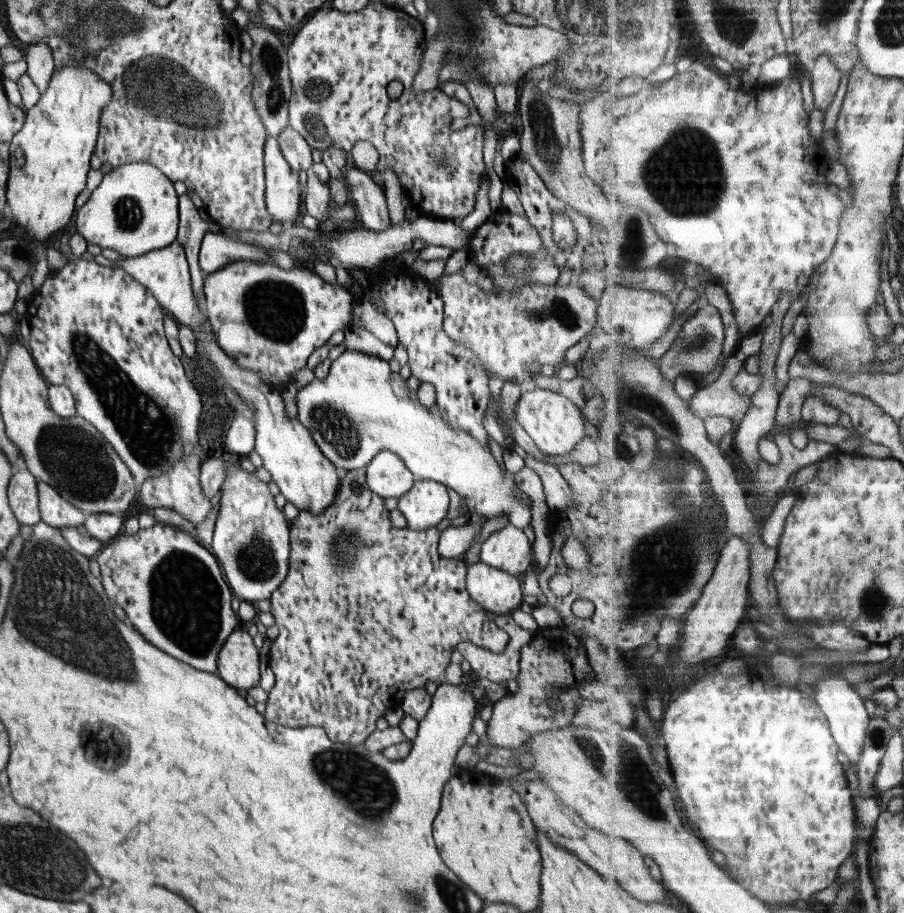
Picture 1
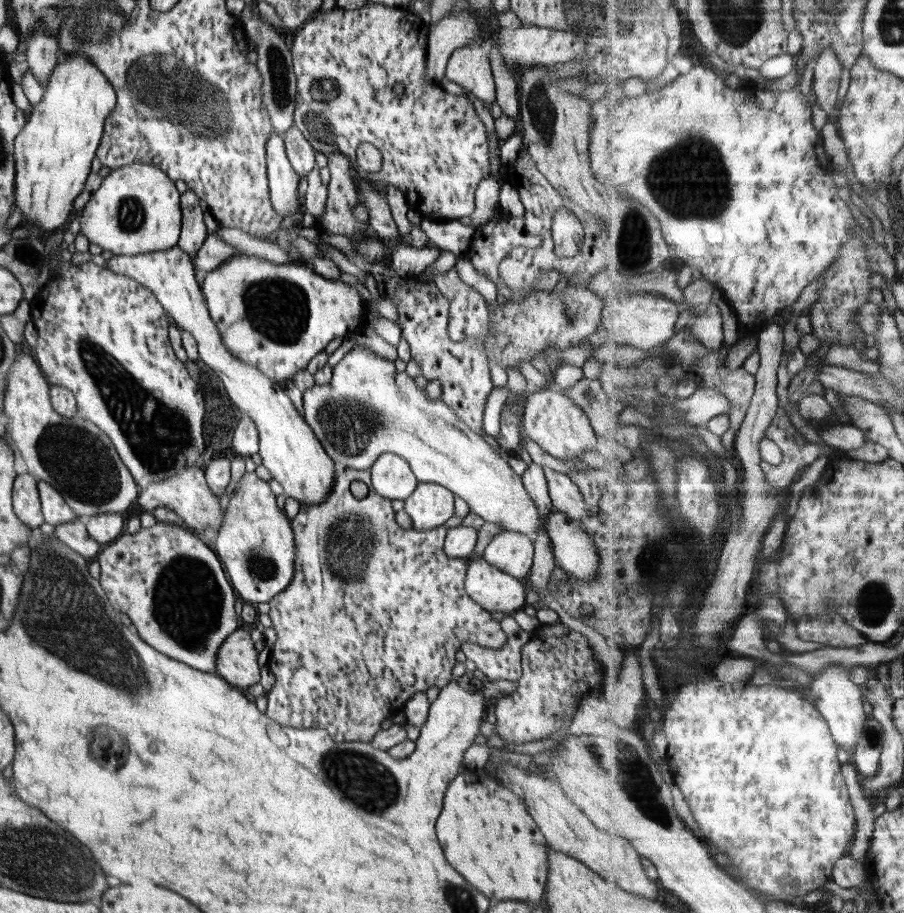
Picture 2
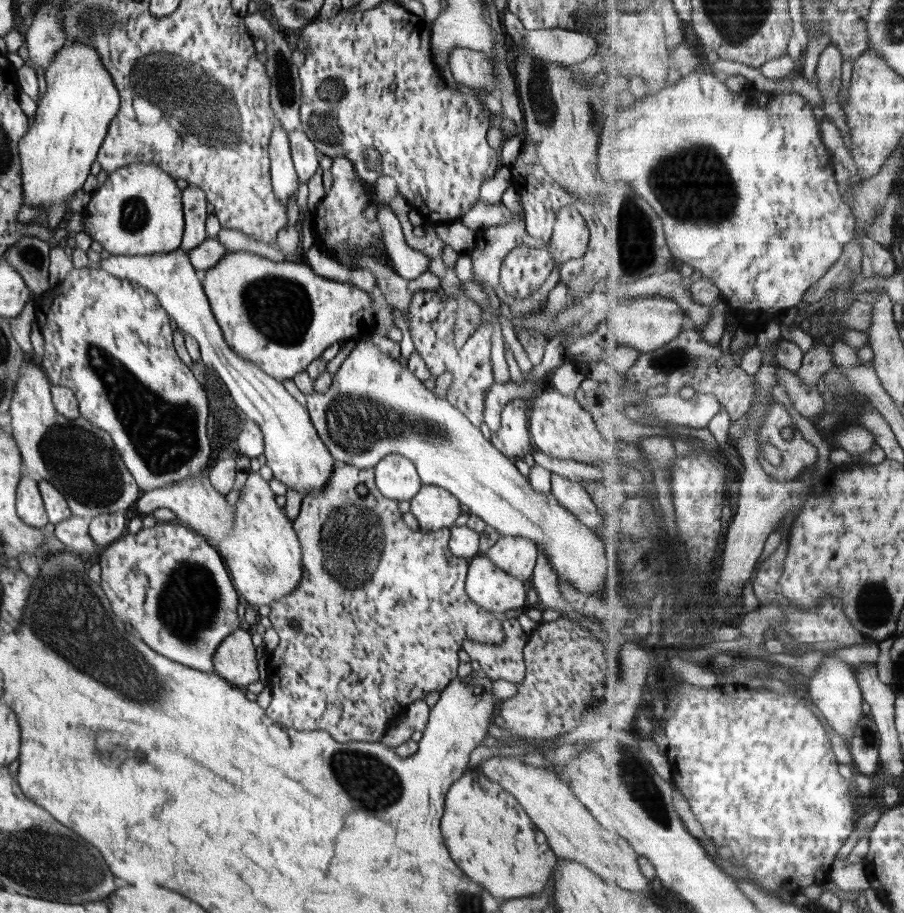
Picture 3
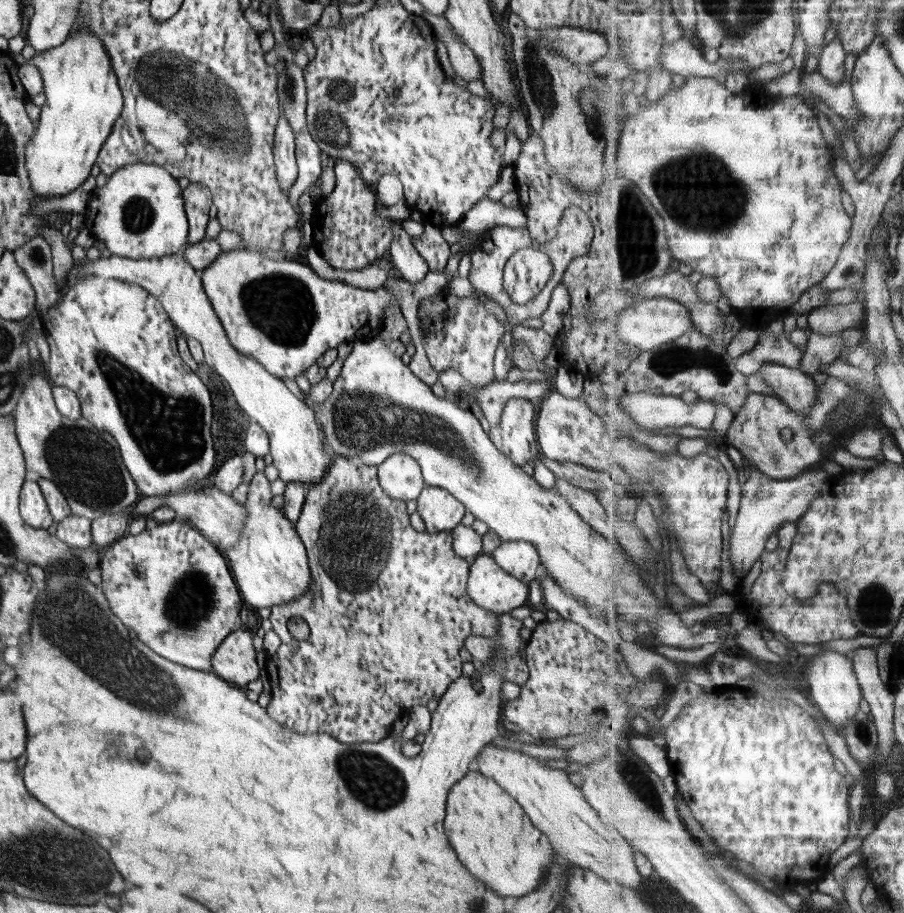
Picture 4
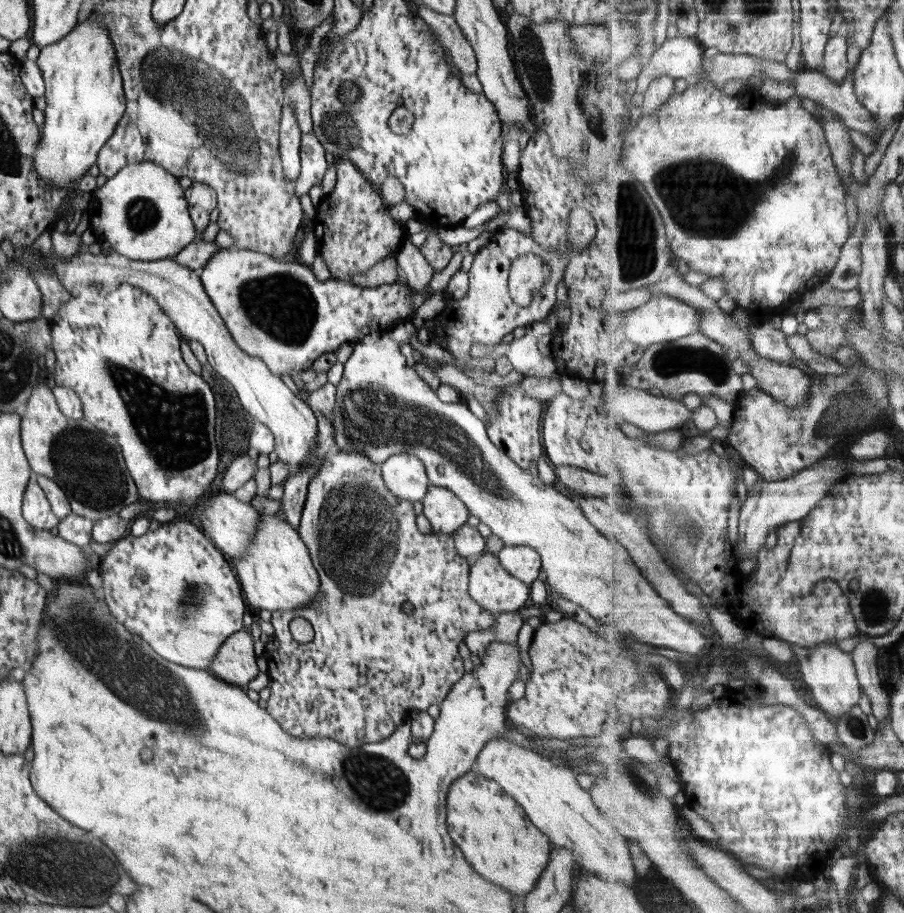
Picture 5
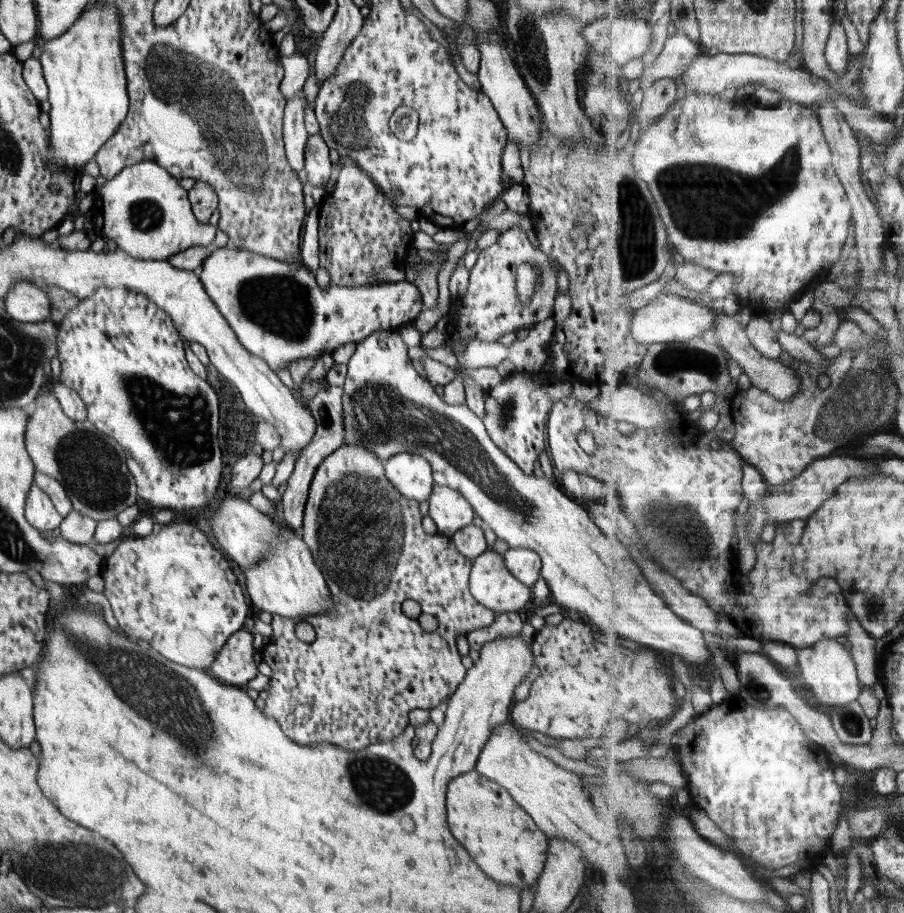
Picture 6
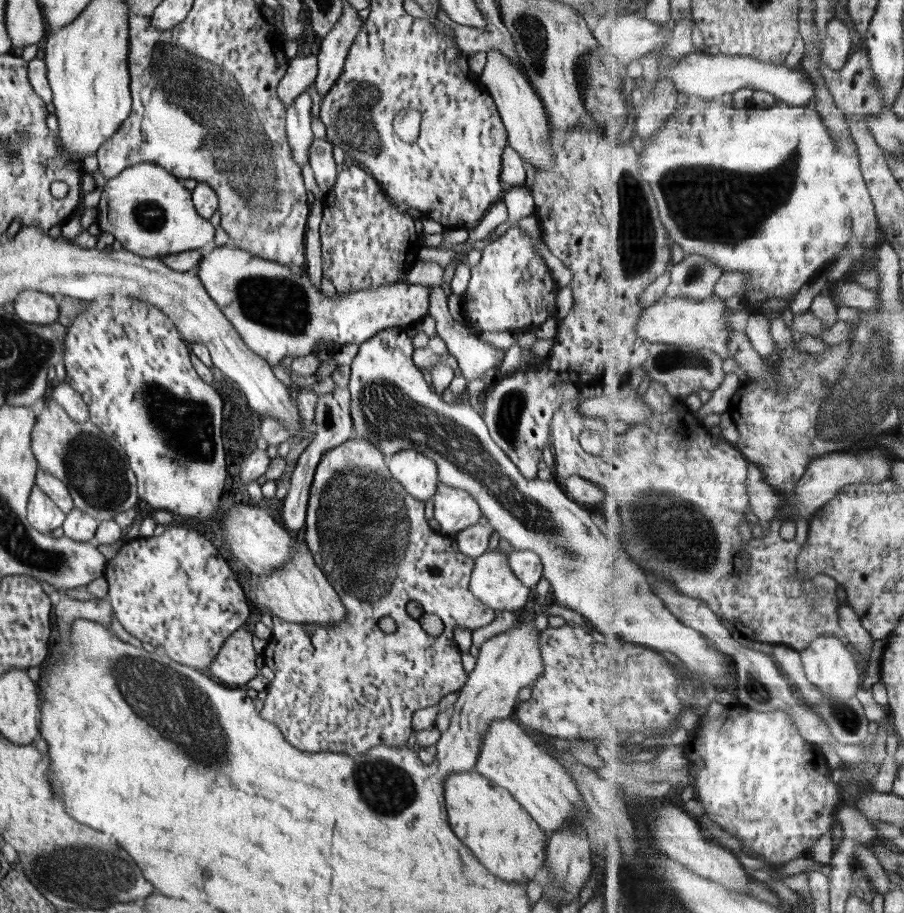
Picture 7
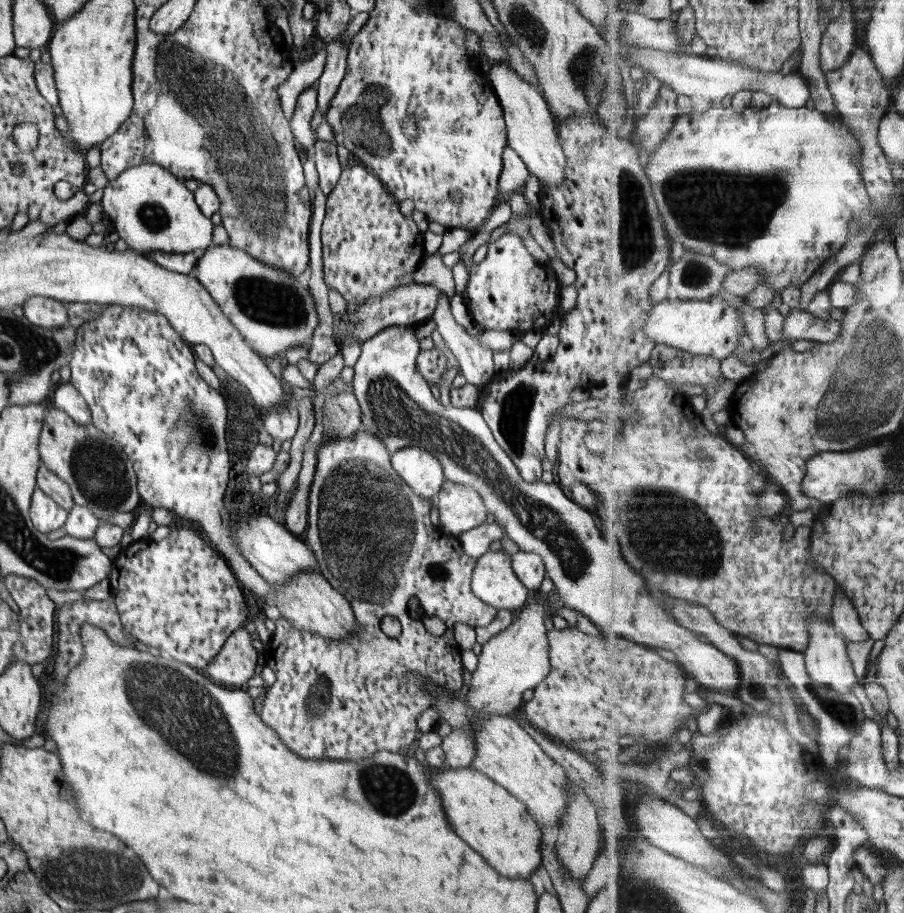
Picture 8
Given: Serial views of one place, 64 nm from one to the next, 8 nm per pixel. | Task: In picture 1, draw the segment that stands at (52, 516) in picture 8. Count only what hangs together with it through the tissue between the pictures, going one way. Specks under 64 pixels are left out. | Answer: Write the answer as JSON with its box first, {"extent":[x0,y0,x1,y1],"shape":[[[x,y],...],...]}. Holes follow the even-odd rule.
{"extent":[7,471,41,526],"shape":[[[28,471],[14,472],[7,487],[7,498],[16,521],[33,526],[41,522],[36,478]]]}

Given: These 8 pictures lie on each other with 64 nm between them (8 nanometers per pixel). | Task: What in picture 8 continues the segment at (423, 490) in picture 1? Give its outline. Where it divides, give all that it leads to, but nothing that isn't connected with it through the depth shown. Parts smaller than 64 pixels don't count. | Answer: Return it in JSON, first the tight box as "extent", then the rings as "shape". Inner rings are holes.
{"extent":[435,481,488,536],"shape":[[[445,481],[435,502],[440,515],[440,529],[445,534],[459,536],[485,523],[488,508],[471,488]]]}

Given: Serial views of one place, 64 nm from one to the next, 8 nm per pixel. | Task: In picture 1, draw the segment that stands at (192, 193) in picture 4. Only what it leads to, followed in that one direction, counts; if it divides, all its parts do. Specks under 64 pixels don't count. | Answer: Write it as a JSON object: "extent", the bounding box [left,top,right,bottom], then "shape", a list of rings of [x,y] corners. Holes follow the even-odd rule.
{"extent":[177,191,220,307],"shape":[[[187,191],[178,195],[178,212],[180,222],[178,225],[177,239],[185,250],[185,256],[190,267],[190,280],[192,280],[192,292],[196,296],[198,306],[204,307],[204,273],[199,266],[199,250],[202,237],[208,231],[219,230],[220,227],[196,208]]]}

